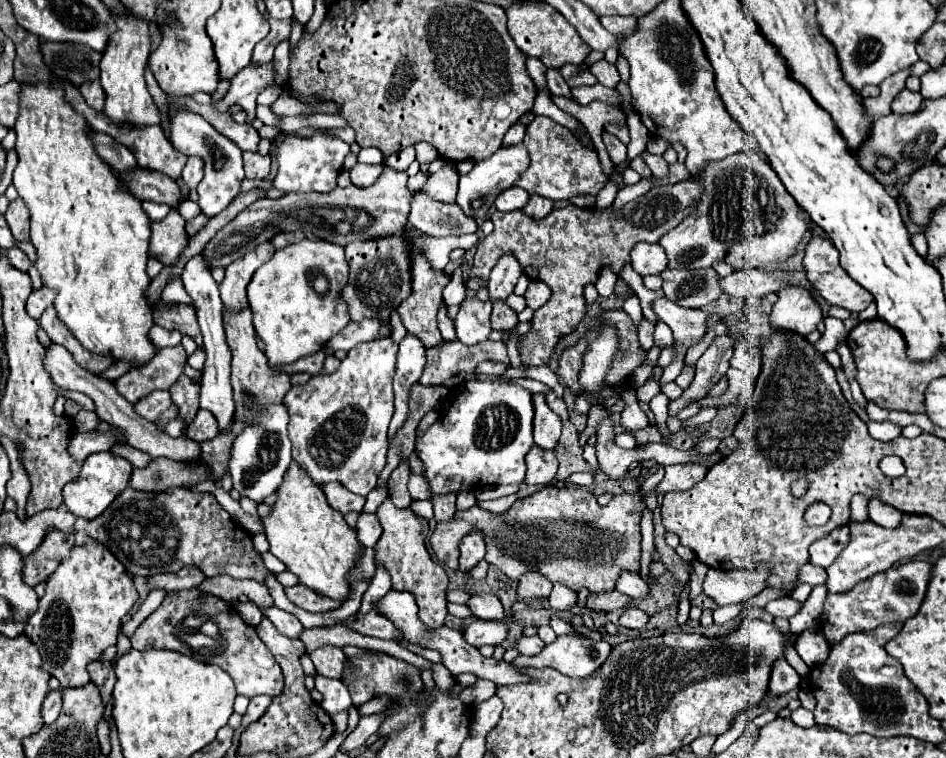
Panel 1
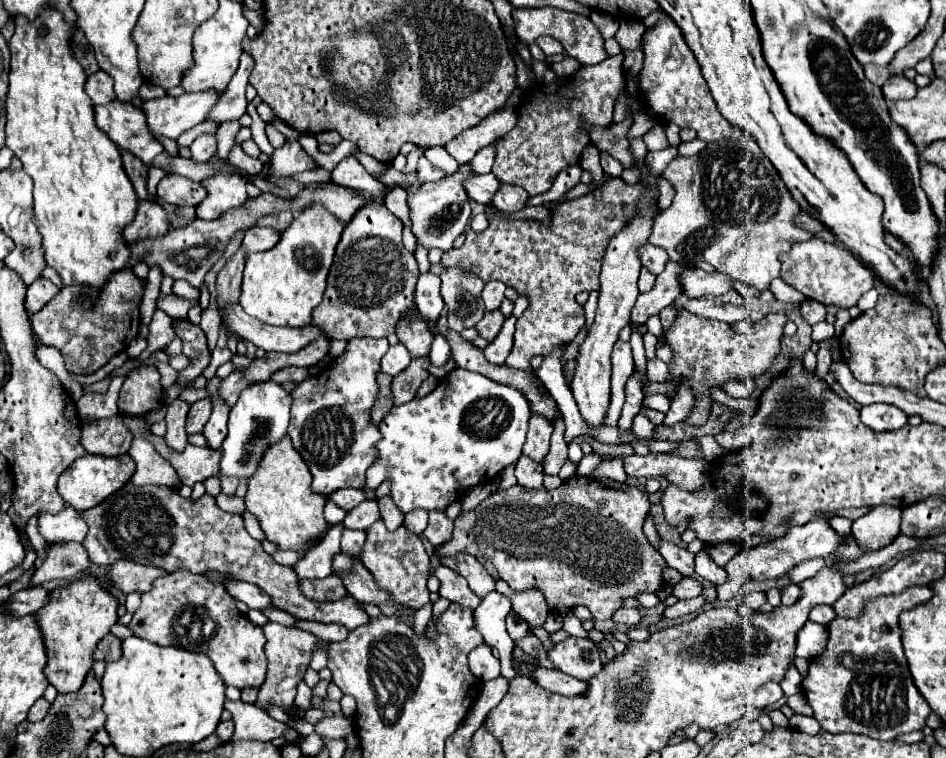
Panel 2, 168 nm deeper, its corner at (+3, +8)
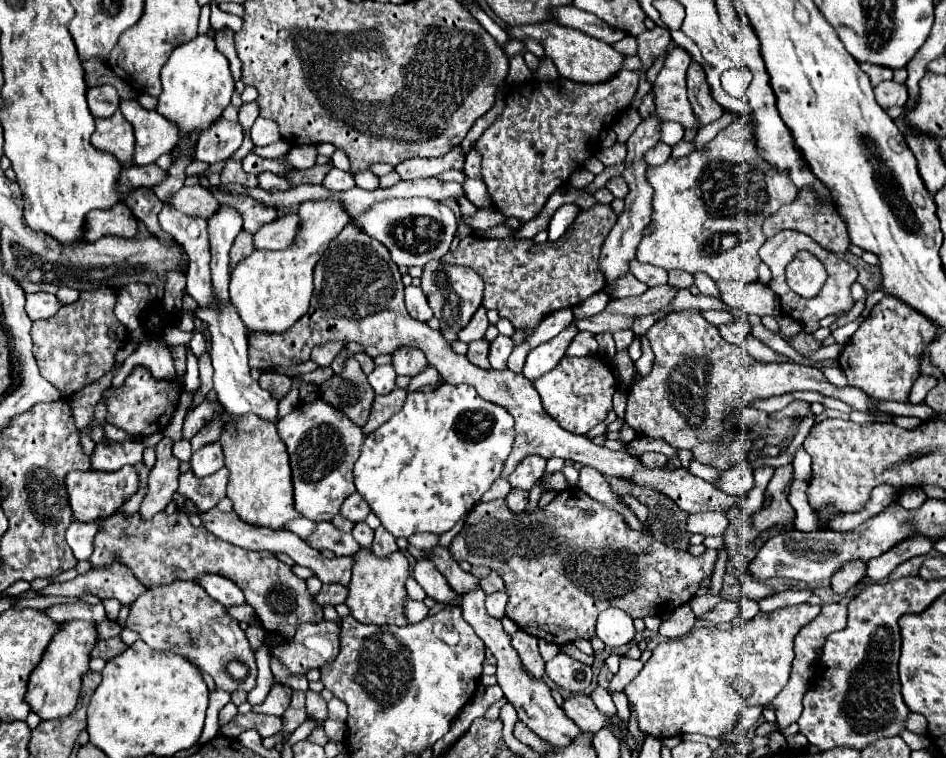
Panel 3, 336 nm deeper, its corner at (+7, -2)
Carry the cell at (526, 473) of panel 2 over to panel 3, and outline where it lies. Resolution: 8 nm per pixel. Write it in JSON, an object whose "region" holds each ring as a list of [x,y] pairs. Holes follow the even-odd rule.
{"region":[[[511,490],[509,496],[505,498],[507,500],[507,508],[511,512],[515,512],[515,514],[521,514],[525,510],[525,506],[527,506],[527,496],[529,496],[529,492],[525,492],[525,490],[515,490],[515,492]]]}

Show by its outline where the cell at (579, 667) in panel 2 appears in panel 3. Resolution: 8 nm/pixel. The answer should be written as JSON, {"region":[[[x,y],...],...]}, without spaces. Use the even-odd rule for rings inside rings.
{"region":[[[559,652],[545,664],[545,674],[563,690],[571,694],[583,694],[591,684],[591,668]]]}

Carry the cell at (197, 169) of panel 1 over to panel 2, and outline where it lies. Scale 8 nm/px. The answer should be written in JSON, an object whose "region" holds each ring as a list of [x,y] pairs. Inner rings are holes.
{"region":[[[203,134],[199,136],[193,144],[191,144],[191,160],[195,162],[207,162],[217,150],[217,140],[211,134]]]}

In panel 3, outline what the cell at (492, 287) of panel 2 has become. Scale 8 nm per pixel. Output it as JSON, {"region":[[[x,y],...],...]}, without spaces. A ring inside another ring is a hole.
{"region":[[[481,306],[481,308],[473,314],[471,322],[469,322],[463,330],[459,330],[459,332],[457,332],[457,338],[459,338],[461,342],[471,344],[471,342],[475,342],[475,340],[483,338],[485,330],[487,330],[487,326],[489,326],[489,320],[487,320],[487,314],[485,314],[485,312],[487,312],[487,310]]]}

